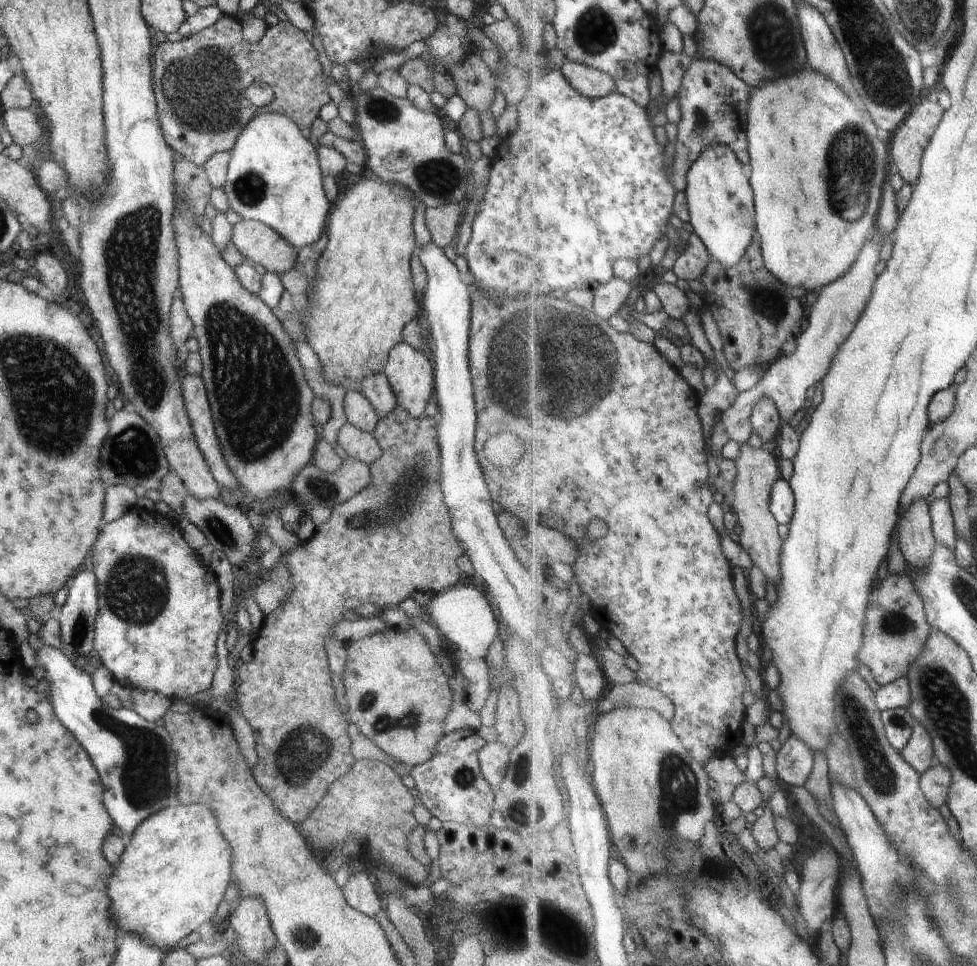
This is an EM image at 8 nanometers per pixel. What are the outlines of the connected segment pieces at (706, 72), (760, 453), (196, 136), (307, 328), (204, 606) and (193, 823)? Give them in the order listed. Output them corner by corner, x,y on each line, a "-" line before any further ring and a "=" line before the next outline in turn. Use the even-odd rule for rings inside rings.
696,59
683,78
678,98
683,108
672,162
672,182
680,191
687,190
687,174
701,154
712,147
730,147
744,164
752,162
748,144
748,102
752,88
739,77
733,68
716,61
=
748,442
742,446
742,454
736,461
739,475
735,484
734,496
731,499
732,510
738,514
738,523
742,527
739,543
745,546
755,564
767,574
769,582
779,590
780,582
784,580
781,566
785,540
778,532
780,523
772,508
773,490
780,478
778,460
767,452
764,446
754,448
=
233,15
222,18
211,27
197,32
181,41
160,43
154,50
153,91
157,104
158,122
163,130
164,140
172,149
181,154
186,161
202,166
213,154
231,151
237,142
239,132
255,116
262,113
280,113
292,119
300,132
312,142
310,133
312,122
319,117
320,108
331,101
326,89
325,75
318,61
318,53
312,42
306,39
304,32
292,23
280,21
276,26
268,27
264,39
249,43
242,37
240,20
-
265,82
273,88
274,99
262,108
253,107
243,98
243,88
252,83
=
356,176
358,180
340,190
339,197
334,201
332,211
330,212
330,218
328,220
328,244
322,256
317,260
316,274
311,289
307,292
307,300
309,301
308,310
303,313
300,312
302,318
302,326
304,330
304,336
306,336
307,342
312,347
312,350
318,356
320,362
320,368
322,369
321,375
326,380
326,384
339,387
344,384
344,380
348,378
348,382
362,382
368,375
380,374
383,372
388,353
391,348
394,348
398,343
403,342
402,329
412,320
418,318
419,314
419,296
420,292
417,290
413,283
411,275
410,259
412,255
417,254
418,243
416,242
414,229
412,227
412,221
414,218
414,209
416,202
414,198
410,198
409,195
414,195
410,192
406,192
405,197
400,197
392,193
391,188
396,183
386,183
382,180
376,180
375,177
368,176
366,179
362,179
360,176
=
134,506
124,516
111,523
101,526
99,535
95,540
91,550
92,573
97,580
98,612
95,618
95,637
93,645
100,655
101,664
106,666
113,674
114,680
127,688
136,688
162,693
169,699
185,699
187,696
194,696
198,692
208,691
211,687
213,676
218,666
217,640
222,625
227,618
222,615
220,609
220,590
216,581
216,576
210,566
205,566
196,557
196,552
192,549
184,538
177,523
169,517
164,517
154,511
149,511
143,507
=
203,804
168,807
143,820
132,833
118,864
113,867
108,896
112,902
115,926
127,933
144,937
162,950
179,947
182,938
192,934
204,922
210,922
231,882
232,853
222,836
215,814

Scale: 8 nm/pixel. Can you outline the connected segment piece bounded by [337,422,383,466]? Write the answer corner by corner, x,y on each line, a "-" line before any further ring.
348,422
339,430
337,444
346,450
349,457
363,462
366,466
374,464
383,453
371,433
364,432

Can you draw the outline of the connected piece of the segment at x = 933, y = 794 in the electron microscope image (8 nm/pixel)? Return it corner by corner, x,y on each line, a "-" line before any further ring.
938,761
928,772
921,775
922,788
925,790
928,800
936,808
942,808
944,804
948,804
953,780
952,769

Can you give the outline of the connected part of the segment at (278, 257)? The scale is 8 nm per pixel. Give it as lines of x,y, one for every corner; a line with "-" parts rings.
244,219
233,226
231,242
249,260
267,271
290,272
297,262
297,249
275,230
258,221

